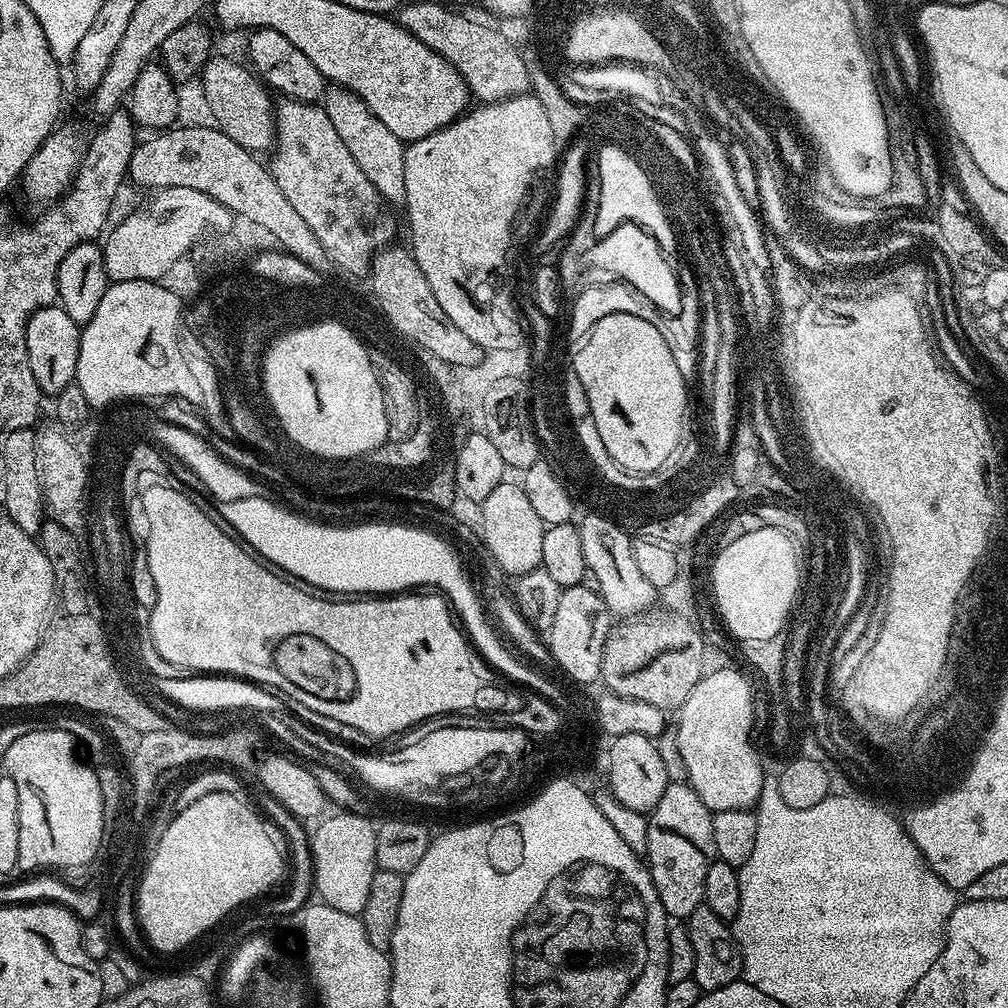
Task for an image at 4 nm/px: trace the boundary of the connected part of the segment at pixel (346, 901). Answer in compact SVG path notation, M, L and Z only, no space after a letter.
M340 810L335 814L329 814L324 817L323 820L320 821L319 824L315 825L314 831L310 836L310 843L312 846L312 871L314 873L314 888L318 893L320 891L319 899L323 901L325 904L329 904L330 906L334 906L334 910L342 910L346 914L350 914L351 916L360 916L364 911L364 907L366 906L366 898L370 898L370 886L374 882L374 874L378 871L376 867L376 829L377 825L375 823L371 824L370 821L367 820L364 816L359 816L356 813L356 810Z

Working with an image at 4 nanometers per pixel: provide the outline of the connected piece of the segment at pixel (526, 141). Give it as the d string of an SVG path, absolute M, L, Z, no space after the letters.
M531 94L522 96L511 96L508 100L499 100L497 104L481 103L480 108L473 107L465 111L463 116L459 116L454 123L447 128L439 128L434 134L430 134L425 140L411 141L404 149L404 161L406 162L406 194L403 205L408 208L408 228L412 231L412 244L410 251L416 260L416 265L426 274L426 282L430 282L430 290L434 290L434 298L438 298L438 306L446 310L446 318L466 334L466 338L471 338L478 342L481 350L488 348L492 352L512 352L520 343L525 343L526 328L522 324L516 328L516 321L522 318L521 313L512 312L513 305L508 304L508 288L504 288L504 240L508 240L508 235L513 233L508 228L508 220L518 220L520 213L520 203L524 200L524 195L528 192L528 187L532 184L532 175L540 172L543 168L548 168L557 163L558 143L553 131L550 130L549 119L542 110L542 105L538 98Z

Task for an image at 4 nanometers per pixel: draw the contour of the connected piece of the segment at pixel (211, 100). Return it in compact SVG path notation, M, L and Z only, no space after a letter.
M209 58L200 72L198 84L204 87L204 100L216 119L213 120L215 127L253 154L261 154L273 147L276 138L274 100L268 97L269 91L251 67L243 68L232 60Z

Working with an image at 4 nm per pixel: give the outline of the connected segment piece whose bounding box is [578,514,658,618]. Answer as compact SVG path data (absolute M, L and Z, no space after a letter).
M588 514L578 527L582 534L582 550L586 550L586 566L599 577L600 596L606 602L609 612L616 618L639 616L651 609L658 596L658 589L646 582L634 559L633 537L625 529L595 514Z

